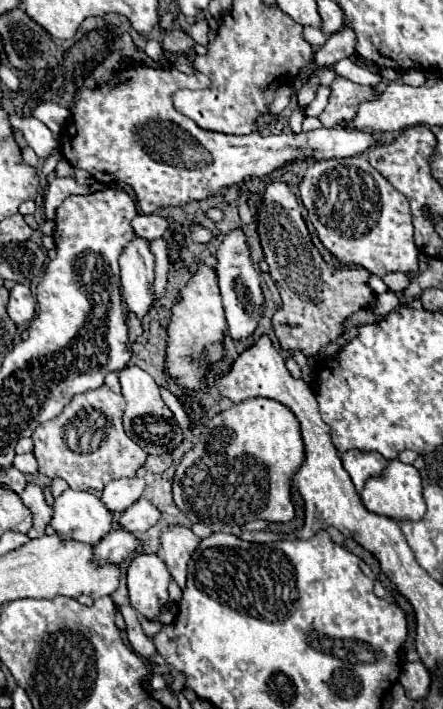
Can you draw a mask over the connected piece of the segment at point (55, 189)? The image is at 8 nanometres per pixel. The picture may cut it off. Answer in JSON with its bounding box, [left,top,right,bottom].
[46,177,90,219]

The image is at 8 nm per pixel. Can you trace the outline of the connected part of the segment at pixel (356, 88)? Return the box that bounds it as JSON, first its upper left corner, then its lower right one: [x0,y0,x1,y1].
[318,77,378,129]

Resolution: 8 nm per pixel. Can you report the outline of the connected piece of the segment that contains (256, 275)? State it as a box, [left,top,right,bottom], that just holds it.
[216,229,264,341]

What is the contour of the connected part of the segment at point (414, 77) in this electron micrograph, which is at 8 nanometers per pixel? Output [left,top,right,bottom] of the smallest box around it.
[402,71,426,87]

